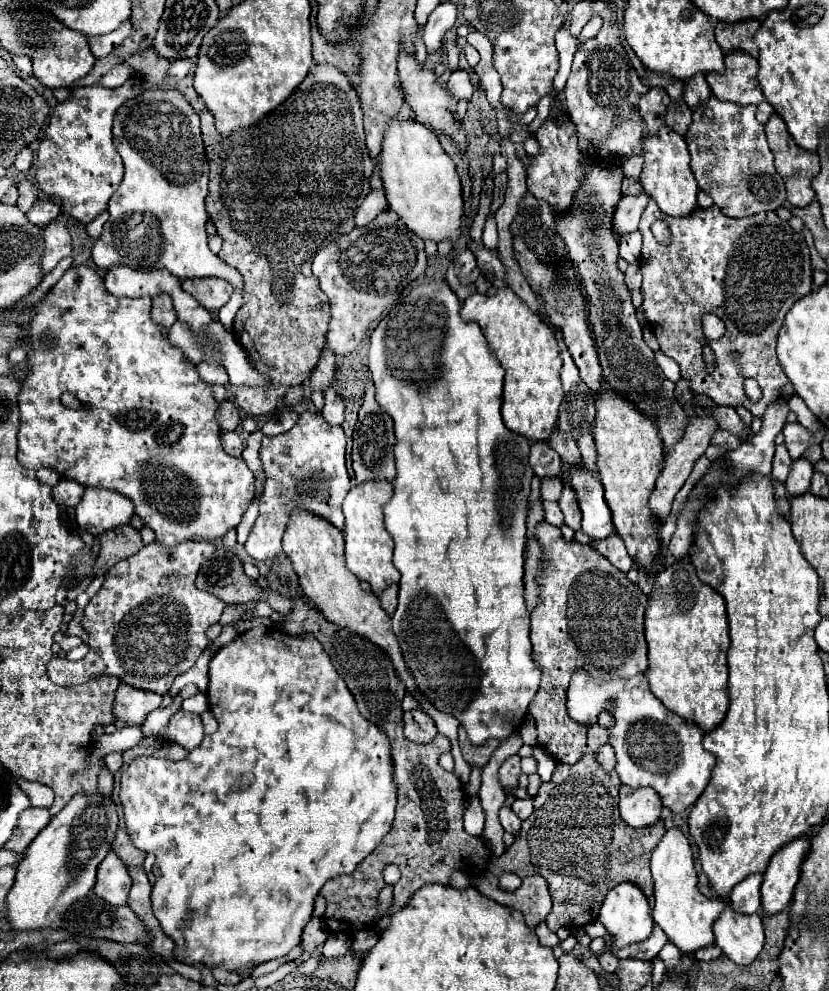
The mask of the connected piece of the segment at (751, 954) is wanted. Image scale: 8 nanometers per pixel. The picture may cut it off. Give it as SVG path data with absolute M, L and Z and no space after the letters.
M730 906L722 912L714 924L716 946L740 966L748 966L756 960L764 946L764 928L758 914L744 916L734 912Z

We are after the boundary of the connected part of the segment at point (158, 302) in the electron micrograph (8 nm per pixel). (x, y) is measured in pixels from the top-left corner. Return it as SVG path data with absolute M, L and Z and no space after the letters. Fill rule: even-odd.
M162 294L162 296L154 296L152 298L152 320L156 324L164 326L164 328L170 328L178 320L170 296Z

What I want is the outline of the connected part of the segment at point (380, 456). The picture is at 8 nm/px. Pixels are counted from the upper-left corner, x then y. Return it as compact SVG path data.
M366 386L364 404L358 412L358 424L354 428L354 446L352 446L352 468L354 478L358 484L366 480L388 480L394 482L396 468L394 468L394 422L390 416L378 406L374 398L374 386Z

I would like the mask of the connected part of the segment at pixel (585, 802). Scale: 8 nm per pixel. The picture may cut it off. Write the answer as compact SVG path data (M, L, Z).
M594 724L594 726L588 730L588 752L582 756L582 760L578 760L576 764L560 764L560 762L558 762L558 766L556 766L556 770L554 770L554 774L552 774L552 780L550 780L550 782L544 782L544 784L540 786L538 794L534 796L534 812L532 812L532 816L530 816L526 822L522 822L522 828L520 828L520 832L518 832L514 844L496 860L496 868L490 868L490 870L494 870L496 876L502 874L502 872L514 872L514 874L518 874L520 878L532 876L532 874L540 874L540 876L546 878L546 882L548 882L548 886L550 886L552 900L554 900L552 912L550 912L550 916L546 918L546 924L548 924L548 928L550 928L552 932L556 932L556 930L562 928L562 926L564 926L564 928L582 928L582 926L586 926L586 924L596 922L598 912L600 912L600 906L602 906L602 900L606 898L606 892L610 892L610 890L612 890L616 884L620 884L620 882L634 882L636 886L642 888L642 892L644 892L646 896L652 896L652 884L654 884L654 882L652 882L652 876L650 876L650 856L652 856L652 852L654 852L654 848L656 848L656 844L658 844L658 840L664 836L666 828L664 828L664 822L658 820L658 822L652 824L652 826L634 830L634 828L630 828L630 826L622 820L622 816L620 816L620 812L618 812L618 792L620 792L622 782L620 782L620 778L618 778L616 772L606 772L606 770L598 764L598 760L596 760L596 750L600 750L600 748L606 744L606 740L608 740L608 730L602 728L602 726L598 726L598 724Z

